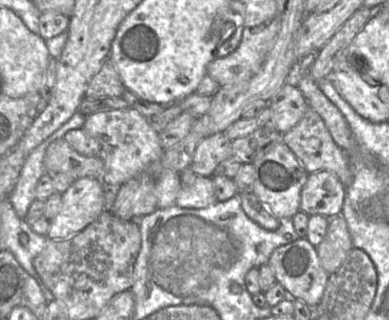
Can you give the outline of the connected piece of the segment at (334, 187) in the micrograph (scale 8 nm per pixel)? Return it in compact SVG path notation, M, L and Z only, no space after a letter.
M332 171L309 173L301 190L300 211L308 215L341 214L346 187Z

